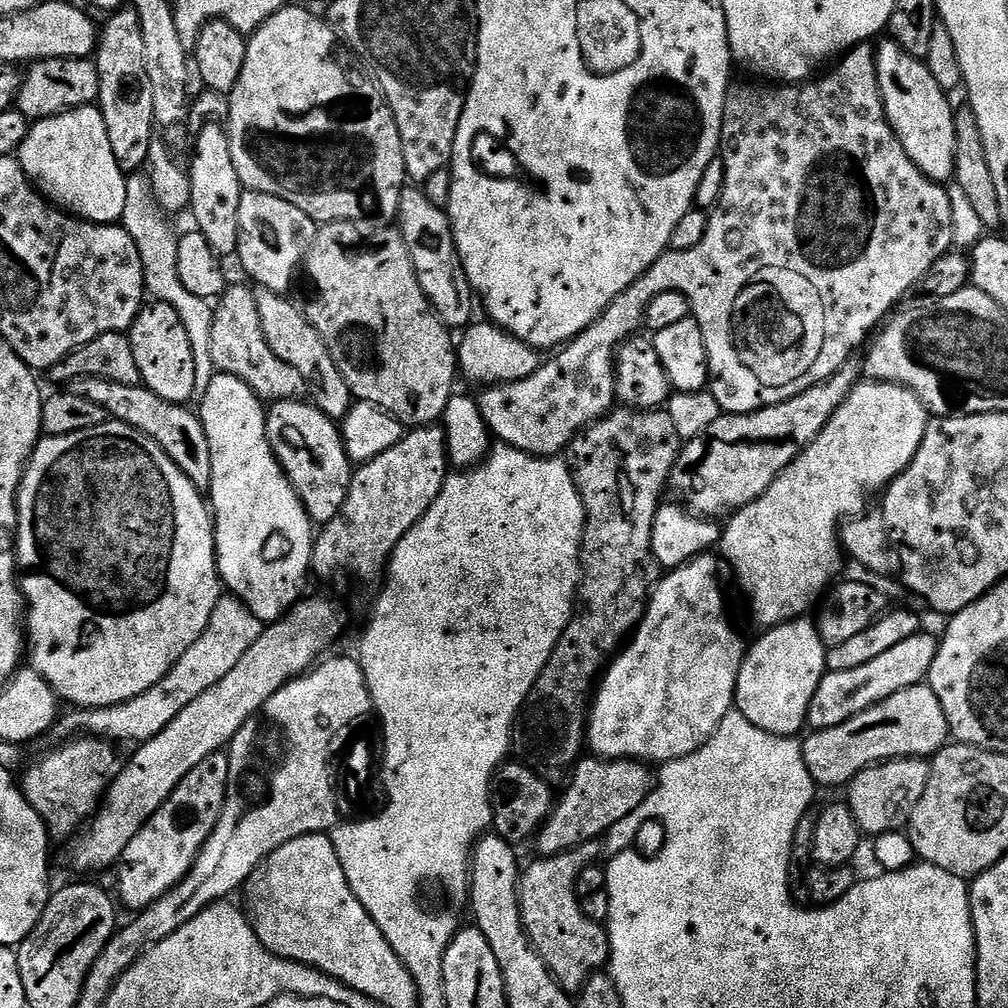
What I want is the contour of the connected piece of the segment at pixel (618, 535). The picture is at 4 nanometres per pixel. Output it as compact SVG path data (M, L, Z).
M620 406L602 417L595 420L589 428L582 429L581 432L570 443L566 449L566 463L572 469L572 477L580 491L580 497L584 503L584 540L580 543L580 563L582 565L582 583L578 589L578 611L573 615L572 621L566 626L558 646L554 650L552 657L548 659L548 665L544 668L544 673L536 680L531 694L524 702L524 707L520 709L520 715L516 718L516 726L512 729L512 746L517 756L528 767L533 768L543 780L549 782L563 781L571 773L581 759L582 753L586 748L586 733L588 730L588 713L590 711L590 697L594 692L594 685L602 670L607 669L610 661L621 651L622 645L631 637L644 618L644 612L648 609L648 602L652 594L652 589L660 583L662 579L662 569L654 554L652 553L652 531L654 530L654 518L656 509L660 507L665 499L664 488L669 487L672 479L672 471L676 465L676 460L680 456L682 441L678 430L674 430L674 422L670 422L670 414L666 410L645 410L635 406Z

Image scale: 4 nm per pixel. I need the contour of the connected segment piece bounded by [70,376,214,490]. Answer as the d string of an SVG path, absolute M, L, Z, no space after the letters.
M83 376L73 380L70 391L78 394L78 398L90 398L97 406L102 406L106 414L117 424L125 424L138 429L146 438L158 442L162 450L176 463L178 470L190 478L195 488L211 489L214 478L214 461L210 459L210 438L206 438L206 430L202 426L199 415L191 412L191 407L166 402L166 398L158 398L154 390L144 387L143 383L126 386L122 382L110 382L106 378Z

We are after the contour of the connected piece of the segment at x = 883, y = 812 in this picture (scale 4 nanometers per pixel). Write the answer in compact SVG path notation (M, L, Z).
M901 758L885 760L862 770L852 783L847 785L846 802L858 818L861 833L875 838L887 832L901 831L912 816L914 806L918 806L918 798L922 798L922 790L926 790L929 761L924 758Z

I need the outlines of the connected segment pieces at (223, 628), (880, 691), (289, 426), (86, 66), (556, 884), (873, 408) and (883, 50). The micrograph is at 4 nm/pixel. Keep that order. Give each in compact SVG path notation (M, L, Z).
M231 594L221 595L214 606L214 614L210 614L210 622L206 622L206 630L202 630L202 638L198 638L198 642L194 642L194 646L190 646L190 650L186 650L182 658L178 658L165 680L150 686L146 694L138 694L138 698L130 698L121 704L65 711L50 729L53 740L51 743L59 746L88 737L112 742L143 742L162 734L162 730L166 730L166 726L170 726L176 715L190 706L190 702L194 702L198 694L210 690L214 682L222 682L222 678L226 678L226 674L230 674L230 670L238 666L242 654L246 654L246 650L250 650L250 646L254 646L254 642L262 638L265 627L239 598Z
M921 630L906 638L906 642L898 642L898 646L886 650L886 654L866 662L866 666L858 666L858 670L825 671L814 698L810 698L807 727L819 730L838 726L854 718L854 714L862 714L862 710L890 698L890 694L898 694L898 690L925 683L930 666L934 666L937 643L935 635L932 637L928 630Z
M304 398L277 400L267 413L266 434L272 452L300 495L313 525L330 523L346 502L354 471L354 463L348 456L337 421L328 417L317 404Z
M54 58L53 60L38 60L27 65L14 108L27 120L35 122L57 116L59 112L68 112L71 108L86 108L95 105L99 98L100 83L95 59Z
M560 852L557 856L536 858L520 877L520 913L526 934L552 971L552 977L569 994L579 993L584 983L607 965L612 954L607 927L586 918L580 908L576 879L581 867L582 860L576 854Z
M861 382L852 389L846 402L838 406L822 434L818 434L818 438L814 438L814 442L810 442L810 446L806 446L806 450L778 474L770 490L731 513L732 521L723 525L718 548L731 575L732 572L736 575L748 603L748 612L760 630L776 628L787 620L803 617L807 613L804 611L829 591L846 561L840 542L842 525L865 511L867 496L883 493L892 480L910 466L914 454L918 454L918 446L922 446L929 419L928 409L910 388L900 384Z
M890 38L879 43L875 45L878 86L884 113L902 142L902 150L910 154L910 162L914 162L926 178L951 181L956 174L956 117L954 104L948 101L951 100L949 93L934 82L934 74L930 74L925 61L906 54L906 50Z

